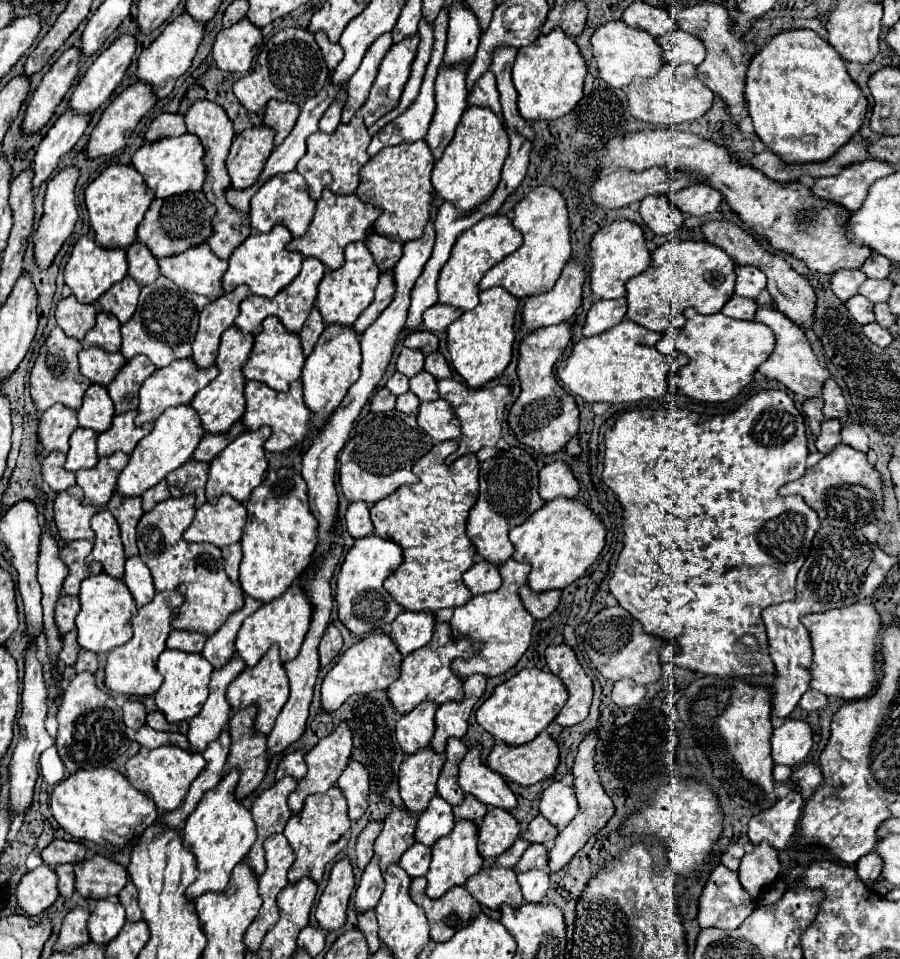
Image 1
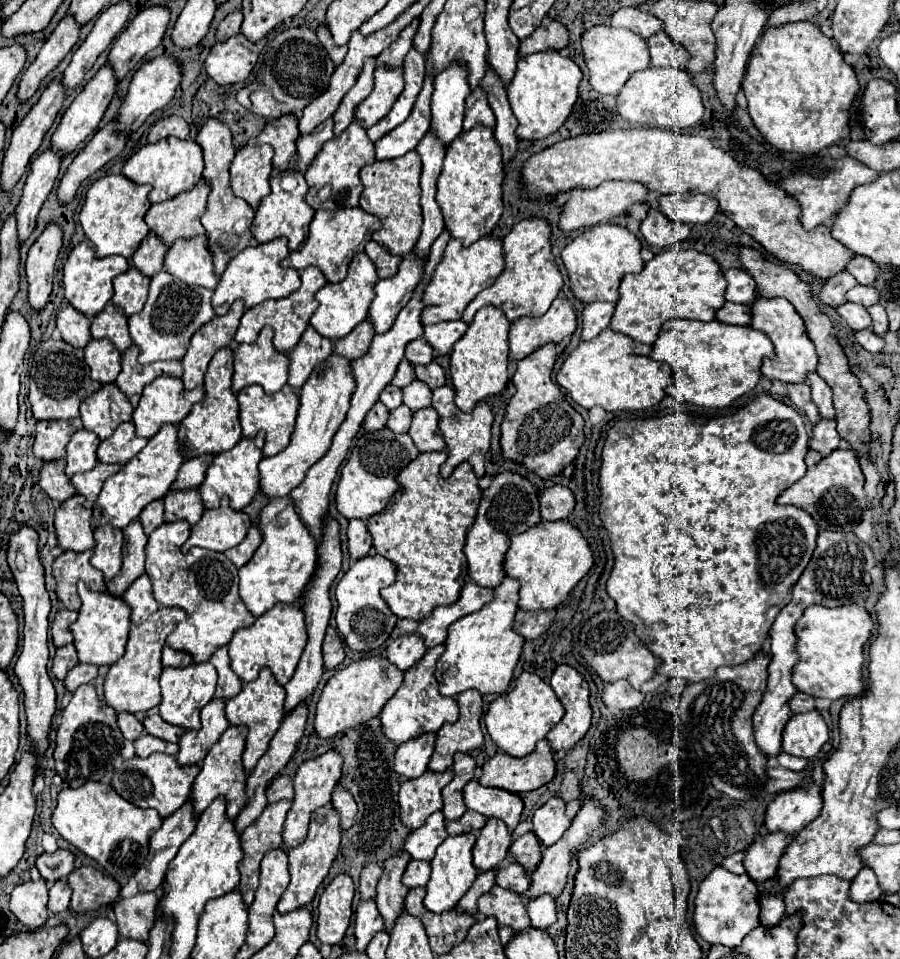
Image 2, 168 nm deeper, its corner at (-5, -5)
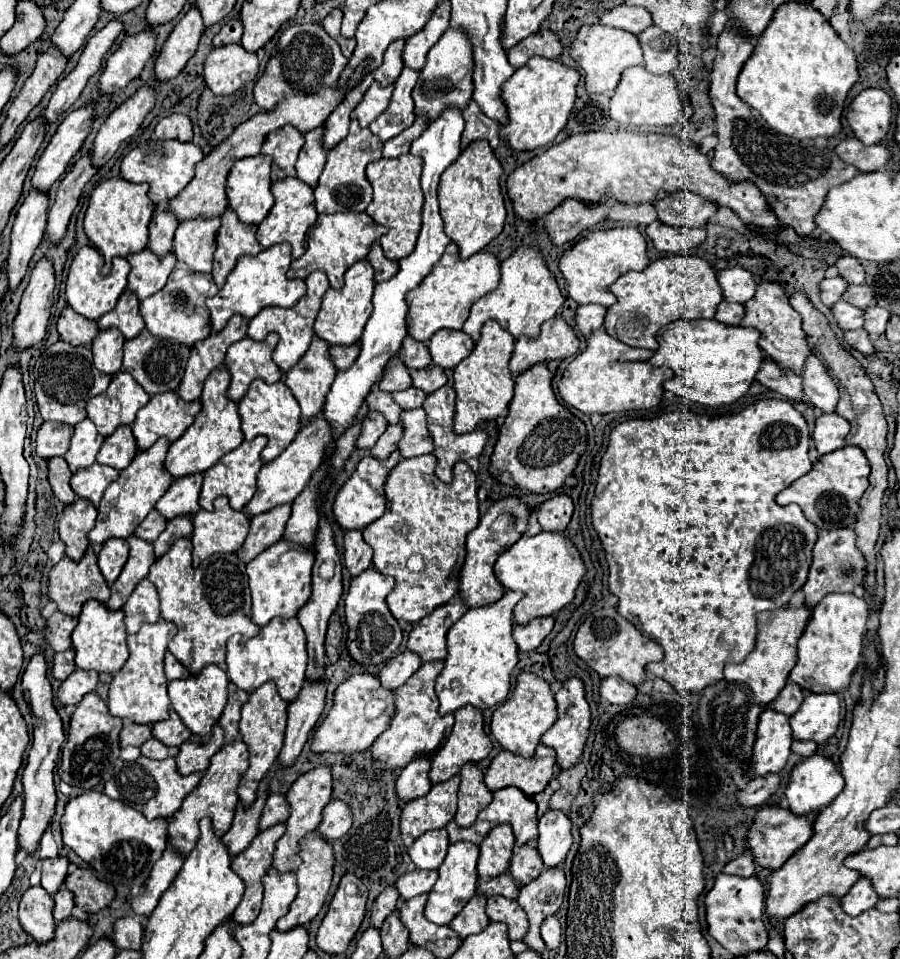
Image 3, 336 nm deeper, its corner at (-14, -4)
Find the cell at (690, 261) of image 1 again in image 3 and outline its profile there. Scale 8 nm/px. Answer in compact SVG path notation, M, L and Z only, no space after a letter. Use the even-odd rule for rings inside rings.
M668 255L650 263L644 271L626 273L610 287L616 303L608 309L604 327L608 335L630 347L658 349L658 329L676 319L712 319L718 303L722 303L722 289L718 287L716 271L706 259L692 255Z

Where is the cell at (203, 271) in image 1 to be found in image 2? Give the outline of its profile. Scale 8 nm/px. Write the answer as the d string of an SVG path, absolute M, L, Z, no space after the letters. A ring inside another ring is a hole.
M193 236L189 240L175 240L165 254L165 268L187 284L215 290L219 276L213 272L207 236Z

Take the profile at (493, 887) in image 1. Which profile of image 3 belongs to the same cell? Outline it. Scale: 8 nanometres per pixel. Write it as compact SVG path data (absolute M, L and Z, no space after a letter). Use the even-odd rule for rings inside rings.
M492 895L488 897L486 915L490 921L506 923L510 939L524 939L528 923L526 923L526 913L522 911L522 907L518 907L518 901L506 899L502 895Z

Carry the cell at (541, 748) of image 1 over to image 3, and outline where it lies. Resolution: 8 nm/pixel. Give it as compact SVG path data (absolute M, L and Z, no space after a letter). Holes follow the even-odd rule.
M542 743L538 745L534 757L530 757L530 759L518 757L510 751L500 751L492 759L492 763L484 775L484 783L490 791L514 785L514 787L522 789L528 797L532 797L546 789L546 785L552 777L554 761L556 761L554 749L546 747Z

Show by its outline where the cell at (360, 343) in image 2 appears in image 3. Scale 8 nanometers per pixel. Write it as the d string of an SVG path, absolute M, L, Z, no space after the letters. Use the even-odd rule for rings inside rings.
M358 343L348 345L348 347L342 347L342 345L332 345L332 347L330 347L330 355L332 355L334 365L336 365L338 369L348 369L348 367L356 361L358 351L360 351Z

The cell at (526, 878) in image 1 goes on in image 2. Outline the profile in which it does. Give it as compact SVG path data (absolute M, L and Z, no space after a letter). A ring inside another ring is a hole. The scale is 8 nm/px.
M541 896L541 900L533 900L527 904L527 912L531 916L531 928L547 930L555 920L555 900L551 896Z

